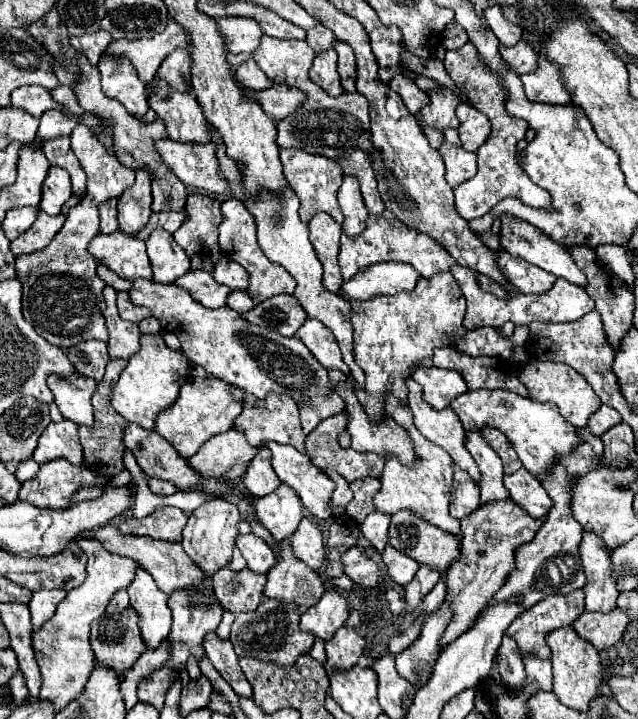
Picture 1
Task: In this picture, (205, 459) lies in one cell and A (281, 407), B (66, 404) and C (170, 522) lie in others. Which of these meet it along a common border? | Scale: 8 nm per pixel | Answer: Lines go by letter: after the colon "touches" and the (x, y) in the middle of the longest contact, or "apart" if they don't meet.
A: touches (246, 436)
B: apart
C: apart

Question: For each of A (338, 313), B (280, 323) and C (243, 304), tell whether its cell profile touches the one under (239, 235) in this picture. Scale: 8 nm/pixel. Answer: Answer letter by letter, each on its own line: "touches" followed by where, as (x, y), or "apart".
A: touches (259, 245)
B: touches (272, 297)
C: touches (249, 297)

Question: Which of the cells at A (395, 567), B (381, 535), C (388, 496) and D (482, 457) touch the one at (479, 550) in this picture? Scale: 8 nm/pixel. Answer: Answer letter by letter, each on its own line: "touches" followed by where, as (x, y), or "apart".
A: apart
B: apart
C: touches (460, 529)
D: touches (495, 500)

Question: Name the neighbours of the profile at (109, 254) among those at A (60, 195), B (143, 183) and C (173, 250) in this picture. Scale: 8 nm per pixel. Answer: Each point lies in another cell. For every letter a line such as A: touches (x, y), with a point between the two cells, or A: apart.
A: apart
B: touches (126, 233)
C: touches (149, 259)

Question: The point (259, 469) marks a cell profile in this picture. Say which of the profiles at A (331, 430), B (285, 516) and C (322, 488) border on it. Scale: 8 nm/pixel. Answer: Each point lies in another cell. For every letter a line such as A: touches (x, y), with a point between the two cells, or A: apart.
A: apart
B: touches (268, 493)
C: touches (271, 464)

